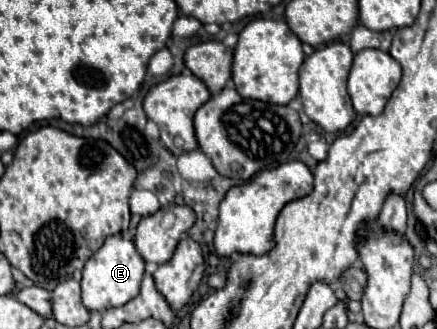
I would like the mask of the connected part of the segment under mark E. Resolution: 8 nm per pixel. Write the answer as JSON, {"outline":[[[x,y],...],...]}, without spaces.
{"outline":[[[109,236],[105,244],[87,260],[83,268],[83,280],[81,280],[81,290],[83,290],[83,304],[89,310],[103,312],[111,306],[123,306],[135,294],[139,294],[139,286],[145,274],[145,260],[137,252],[135,244],[131,240],[125,240],[123,236]]]}

